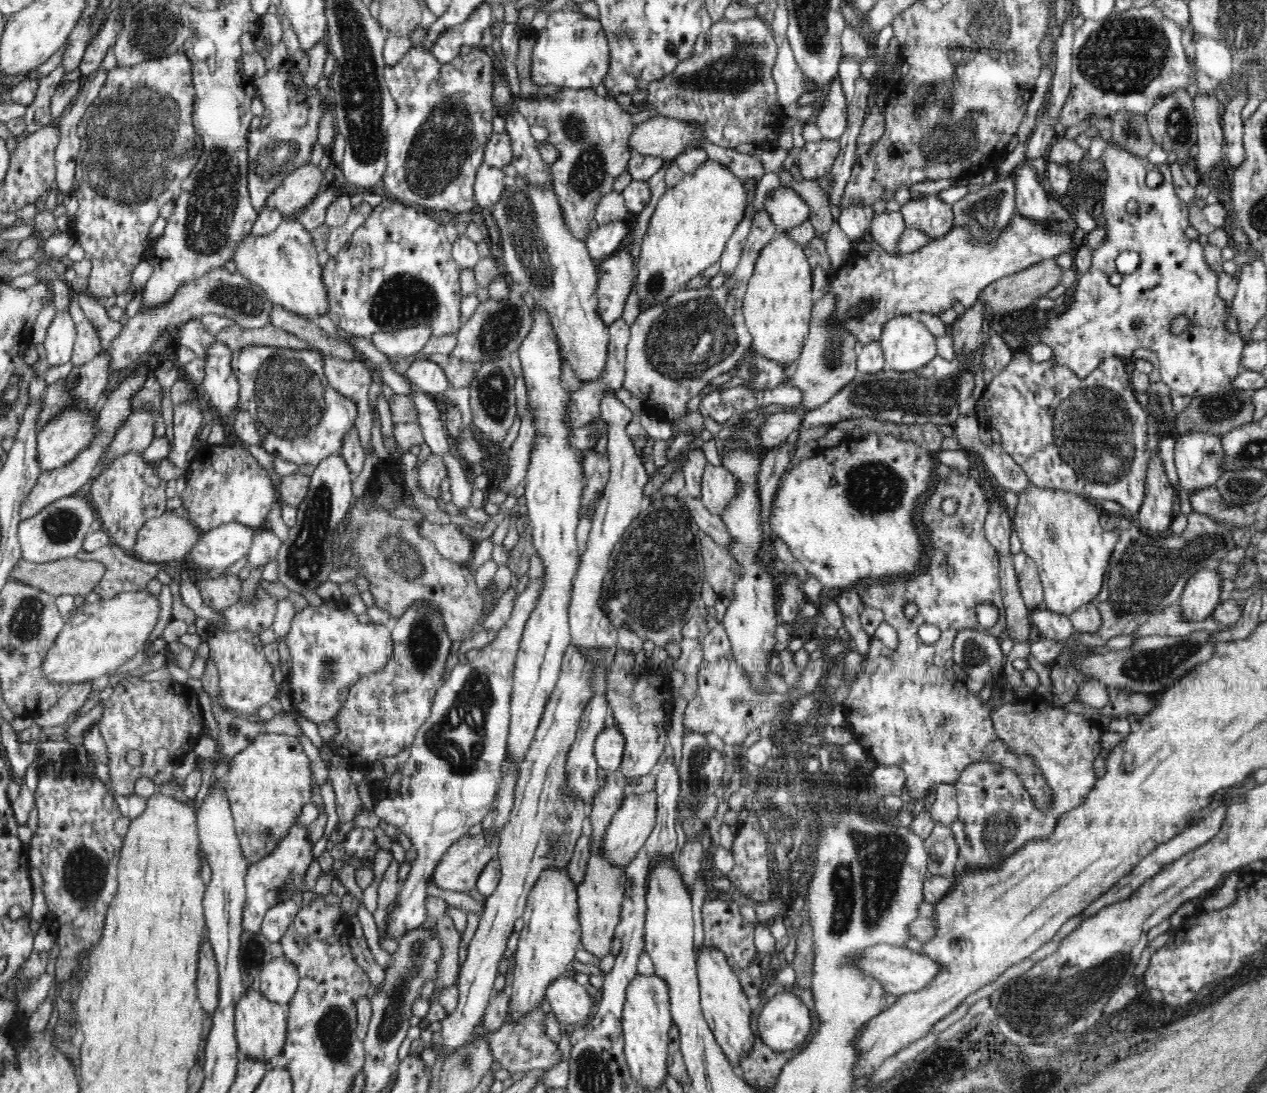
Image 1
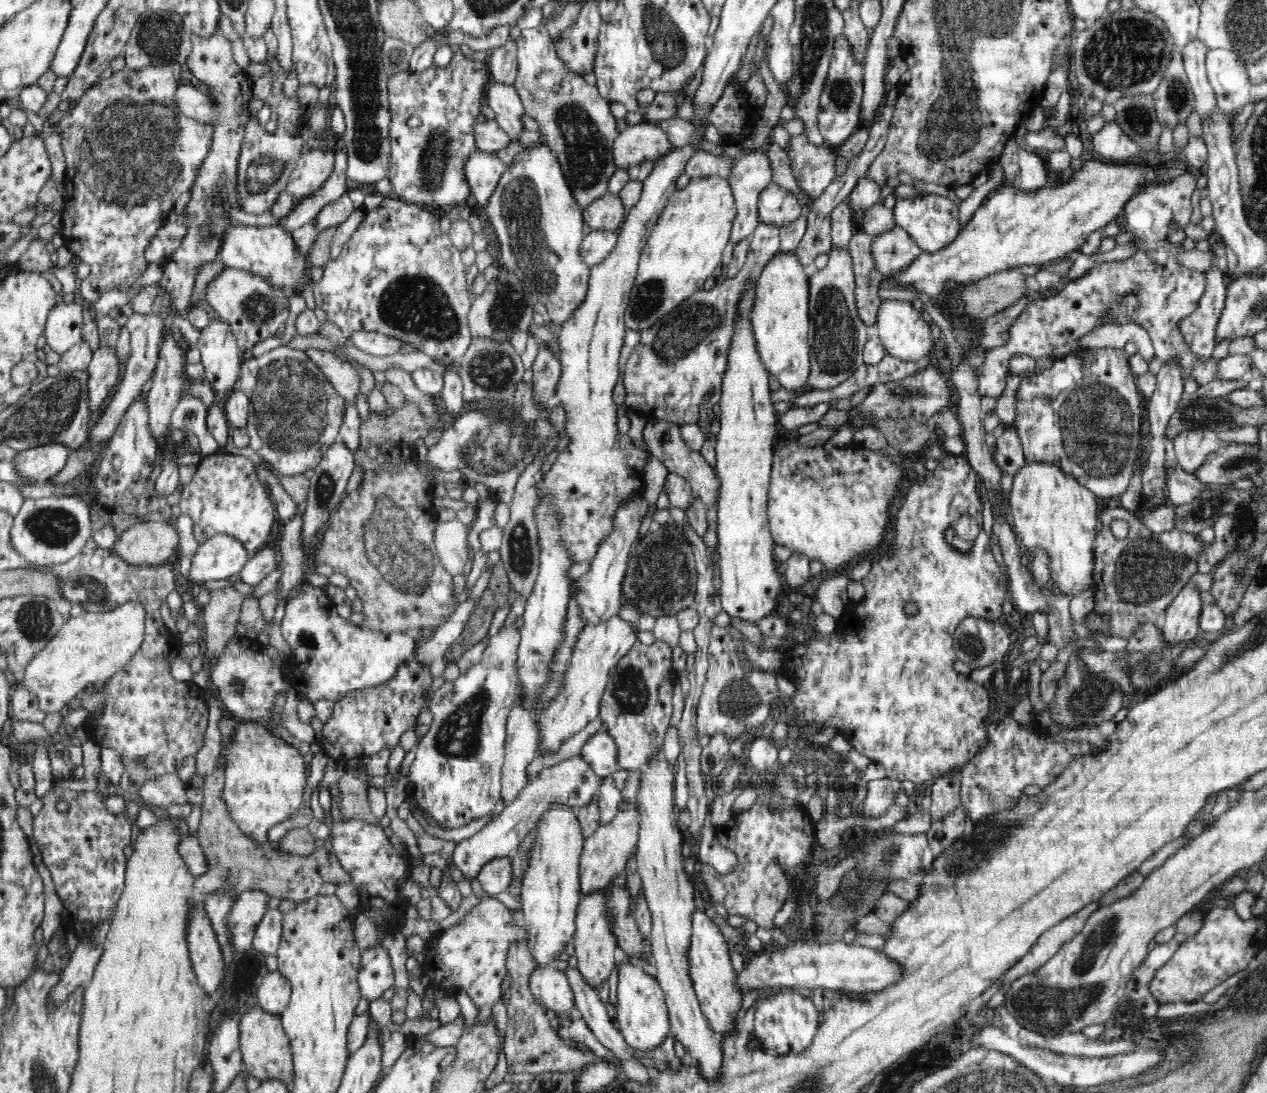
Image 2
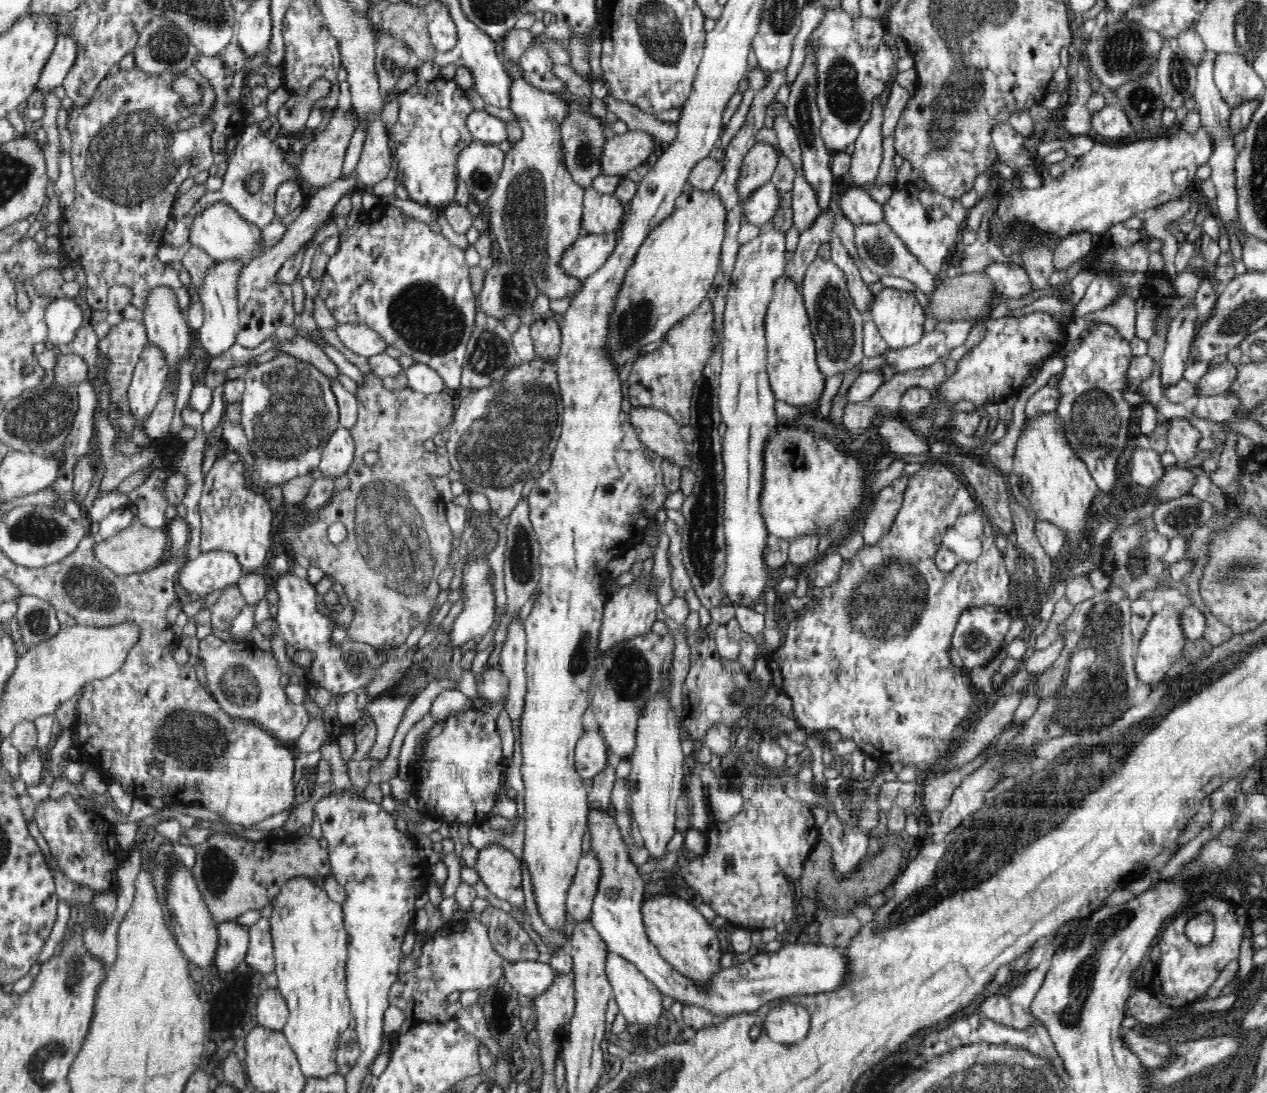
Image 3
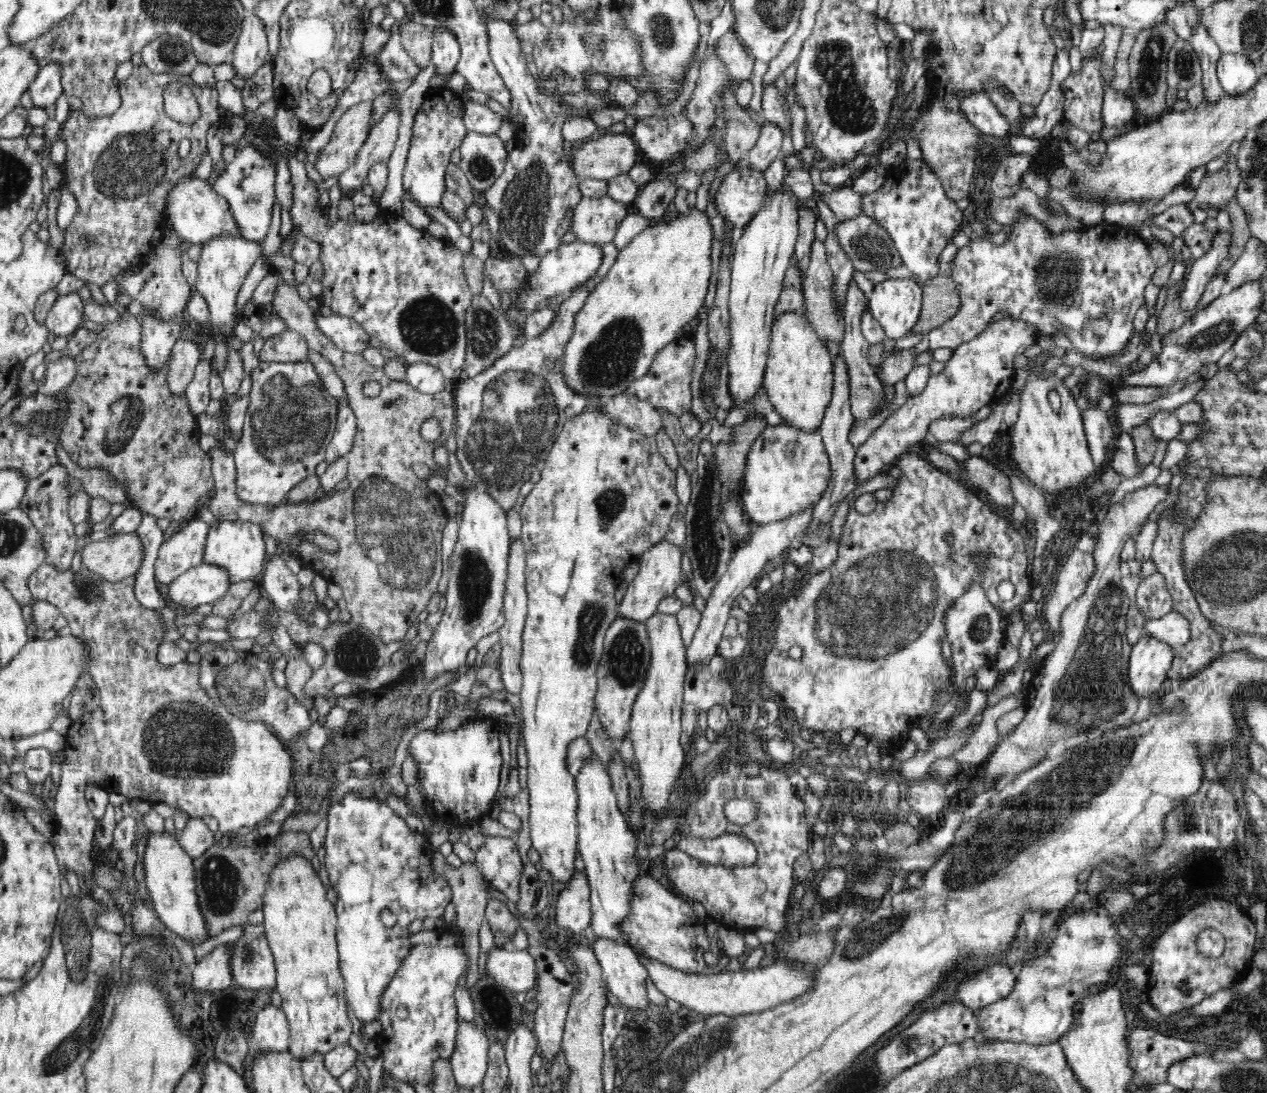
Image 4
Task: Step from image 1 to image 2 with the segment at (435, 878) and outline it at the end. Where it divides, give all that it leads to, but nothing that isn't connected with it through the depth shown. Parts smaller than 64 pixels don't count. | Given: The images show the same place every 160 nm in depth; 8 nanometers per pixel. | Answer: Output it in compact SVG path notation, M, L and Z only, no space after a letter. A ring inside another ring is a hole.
M581 754L557 765L541 768L536 778L530 779L520 790L518 796L499 815L486 823L479 832L456 843L451 862L462 872L466 880L471 881L472 878L478 876L478 872L490 860L512 855L520 841L550 806L562 806L563 804L565 808L578 810L579 807L590 804L590 800L594 798L596 792L599 792L601 779L590 769L590 765L584 761Z

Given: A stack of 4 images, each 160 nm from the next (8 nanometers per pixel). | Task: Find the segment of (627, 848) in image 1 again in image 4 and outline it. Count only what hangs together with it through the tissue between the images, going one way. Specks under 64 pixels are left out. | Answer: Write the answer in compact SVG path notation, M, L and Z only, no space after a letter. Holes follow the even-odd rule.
M576 872L558 895L555 921L567 933L580 934L591 923L590 887L587 874Z

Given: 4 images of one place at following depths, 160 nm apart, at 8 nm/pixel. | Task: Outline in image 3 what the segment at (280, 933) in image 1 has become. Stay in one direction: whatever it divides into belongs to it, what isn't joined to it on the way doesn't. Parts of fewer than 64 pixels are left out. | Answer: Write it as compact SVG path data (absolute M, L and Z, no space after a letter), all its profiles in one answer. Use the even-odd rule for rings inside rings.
M260 917L248 928L249 948L244 962L263 975L275 971L273 939L270 930L270 919L267 917Z

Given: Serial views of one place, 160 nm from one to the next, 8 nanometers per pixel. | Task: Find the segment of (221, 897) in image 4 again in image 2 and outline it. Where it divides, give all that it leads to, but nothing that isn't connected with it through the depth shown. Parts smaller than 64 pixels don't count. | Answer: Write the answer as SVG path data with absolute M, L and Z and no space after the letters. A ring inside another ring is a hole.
M224 753L216 760L213 772L205 776L203 788L203 805L201 806L201 821L197 832L200 847L207 858L207 872L194 877L193 898L203 900L203 896L217 893L224 889L234 895L236 902L241 892L248 889L262 891L270 898L290 898L293 901L306 901L318 897L320 887L324 882L338 882L342 874L342 882L352 884L352 877L344 870L339 860L326 850L318 848L310 856L298 856L279 852L276 844L264 842L260 844L248 838L239 826L232 820L226 803L222 799L224 790Z

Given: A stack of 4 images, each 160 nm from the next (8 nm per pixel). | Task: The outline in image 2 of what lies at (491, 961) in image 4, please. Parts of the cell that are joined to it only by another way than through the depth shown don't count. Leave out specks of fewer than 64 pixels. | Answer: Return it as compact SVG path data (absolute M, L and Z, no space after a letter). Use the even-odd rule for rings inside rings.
M554 968L534 970L529 988L550 1015L564 1018L577 1015L575 996L564 971L558 972Z

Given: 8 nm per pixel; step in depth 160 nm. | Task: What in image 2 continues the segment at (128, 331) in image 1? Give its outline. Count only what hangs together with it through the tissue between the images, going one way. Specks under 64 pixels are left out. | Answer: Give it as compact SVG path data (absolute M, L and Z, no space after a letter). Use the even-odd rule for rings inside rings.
M224 268L220 274L216 275L205 288L205 299L212 307L215 314L226 320L231 327L231 331L237 338L237 345L240 352L252 350L260 340L266 340L276 334L278 330L285 326L289 312L289 299L285 290L272 286L265 278L246 272L246 270L236 268ZM100 345L94 352L88 371L88 413L101 412L110 390L118 384L120 366L115 347Z

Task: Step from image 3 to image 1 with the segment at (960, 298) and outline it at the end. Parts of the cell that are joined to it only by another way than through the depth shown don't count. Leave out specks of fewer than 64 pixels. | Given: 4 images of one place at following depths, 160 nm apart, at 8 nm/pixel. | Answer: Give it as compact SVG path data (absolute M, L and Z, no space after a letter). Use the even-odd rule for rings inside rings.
M1046 258L1042 262L1021 272L1011 274L1010 276L1000 278L996 282L986 286L980 292L978 299L984 301L988 307L989 314L1004 315L1013 310L1026 309L1033 304L1033 301L1046 295L1050 290L1054 290L1062 282L1062 268L1058 266L1055 258Z

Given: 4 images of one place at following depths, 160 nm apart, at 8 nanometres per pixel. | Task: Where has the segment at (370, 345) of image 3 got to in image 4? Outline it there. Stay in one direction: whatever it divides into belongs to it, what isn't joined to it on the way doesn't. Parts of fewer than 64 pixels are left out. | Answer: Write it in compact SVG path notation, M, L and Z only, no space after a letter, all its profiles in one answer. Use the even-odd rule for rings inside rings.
M332 312L327 316L316 314L315 320L322 333L344 352L362 355L369 346L371 336L348 316Z

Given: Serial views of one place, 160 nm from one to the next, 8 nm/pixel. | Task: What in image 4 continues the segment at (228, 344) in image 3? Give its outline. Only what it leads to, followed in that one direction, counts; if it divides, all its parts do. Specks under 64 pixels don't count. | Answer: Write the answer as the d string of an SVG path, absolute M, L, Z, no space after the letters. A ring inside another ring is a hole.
M216 236L208 240L201 247L200 261L198 261L198 276L194 290L206 301L209 308L209 320L205 327L213 330L216 340L220 337L230 337L234 334L237 325L236 298L248 272L261 258L262 243L246 240L240 236Z

